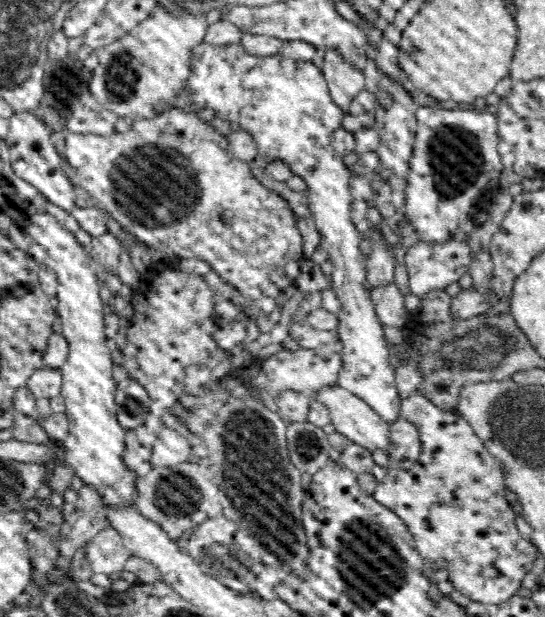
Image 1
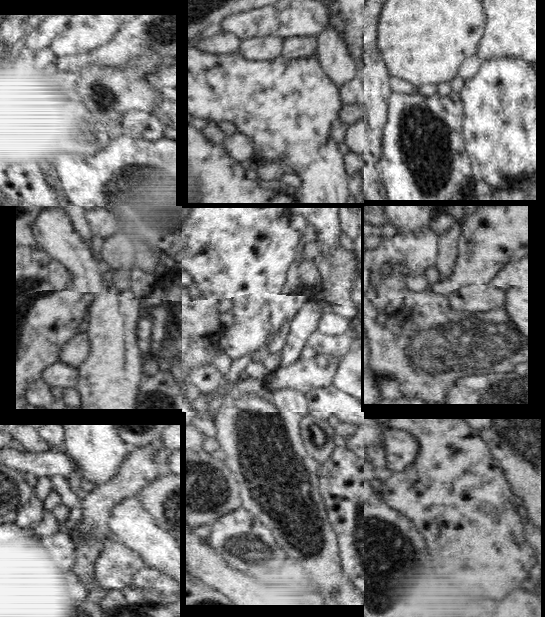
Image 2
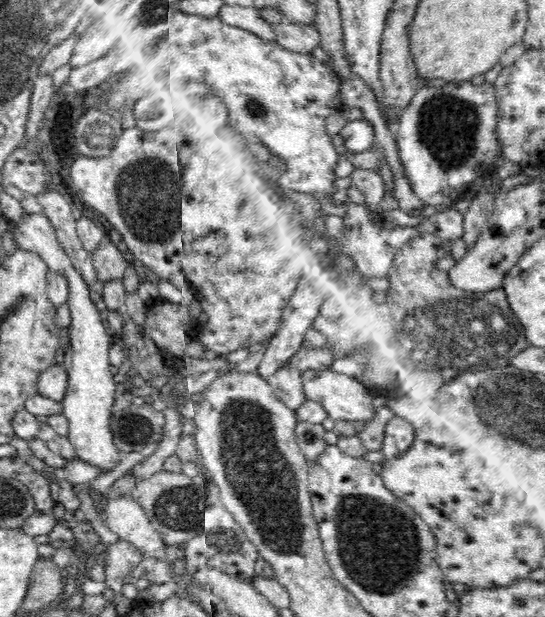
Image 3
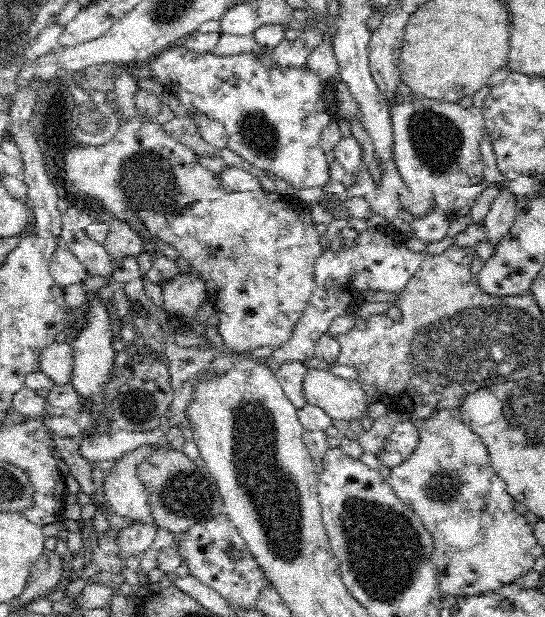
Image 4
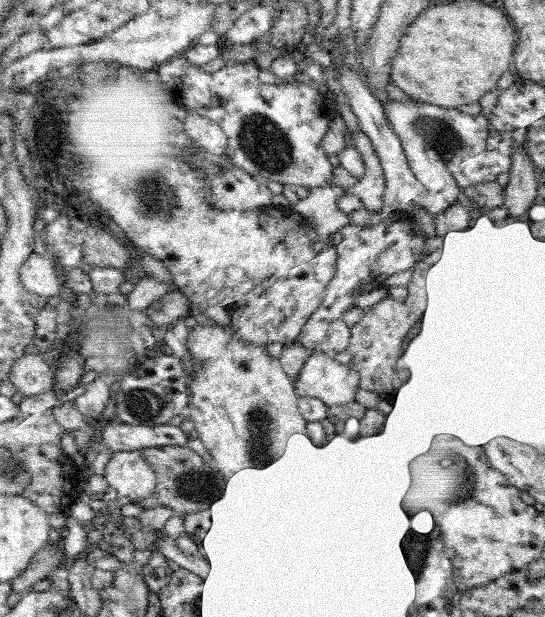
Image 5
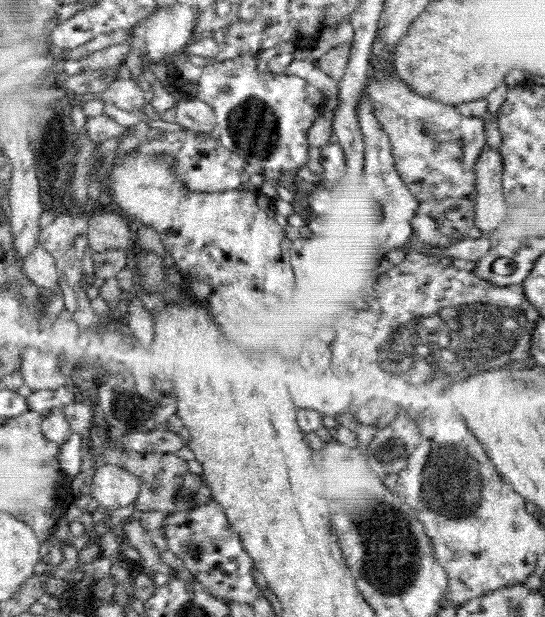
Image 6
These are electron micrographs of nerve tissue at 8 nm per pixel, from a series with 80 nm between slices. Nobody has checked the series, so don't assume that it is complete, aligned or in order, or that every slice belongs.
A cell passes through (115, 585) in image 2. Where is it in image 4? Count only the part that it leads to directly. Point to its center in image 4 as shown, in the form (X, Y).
(134, 540)

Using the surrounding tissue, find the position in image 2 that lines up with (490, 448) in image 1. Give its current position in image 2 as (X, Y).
(496, 449)

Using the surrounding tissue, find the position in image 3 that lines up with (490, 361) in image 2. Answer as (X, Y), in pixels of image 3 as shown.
(482, 355)

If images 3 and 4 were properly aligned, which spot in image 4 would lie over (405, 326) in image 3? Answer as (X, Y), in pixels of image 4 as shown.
(427, 341)

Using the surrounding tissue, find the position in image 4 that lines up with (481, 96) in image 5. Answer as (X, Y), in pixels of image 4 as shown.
(477, 87)

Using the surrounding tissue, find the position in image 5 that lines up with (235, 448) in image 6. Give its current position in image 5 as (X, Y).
(241, 442)

